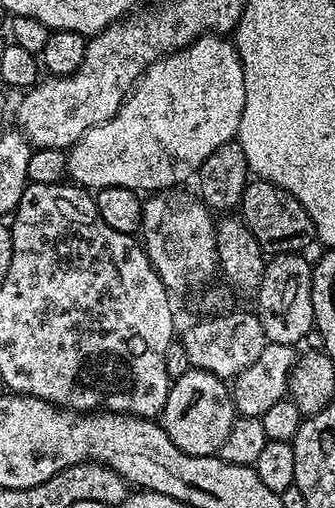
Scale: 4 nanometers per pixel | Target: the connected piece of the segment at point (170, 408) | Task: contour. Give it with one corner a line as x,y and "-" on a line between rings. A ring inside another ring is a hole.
191,367
186,374
172,381
160,414
160,424
180,451
193,457
208,457
217,454
224,439
228,439
235,416
231,386
221,377

